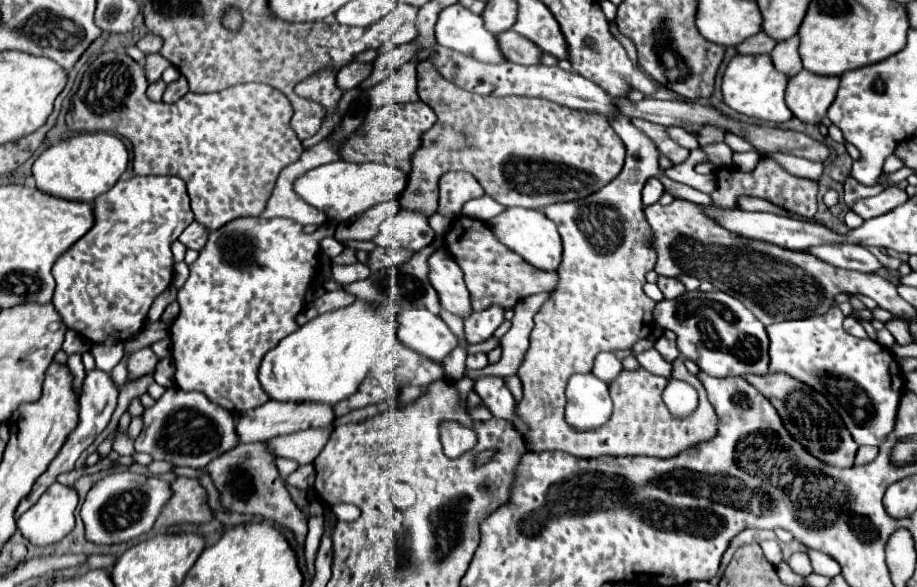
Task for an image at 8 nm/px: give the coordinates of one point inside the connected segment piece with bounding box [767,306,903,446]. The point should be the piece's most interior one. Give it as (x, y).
(862, 381)

